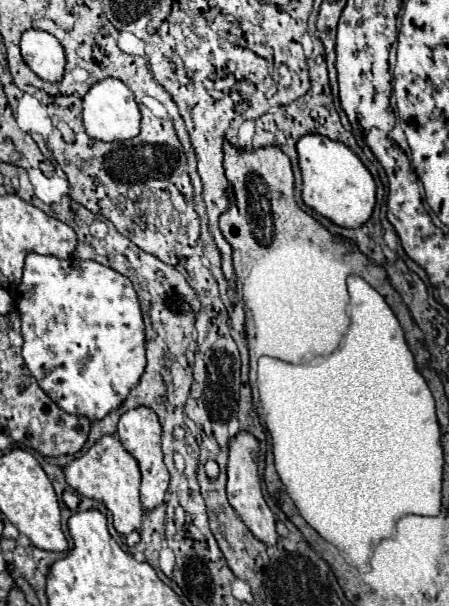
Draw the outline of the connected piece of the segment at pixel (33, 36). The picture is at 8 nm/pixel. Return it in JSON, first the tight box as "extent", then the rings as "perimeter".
{"extent":[20,30,64,82],"perimeter":[[[26,30],[20,38],[20,50],[26,66],[46,82],[62,80],[64,72],[64,48],[48,32]]]}

